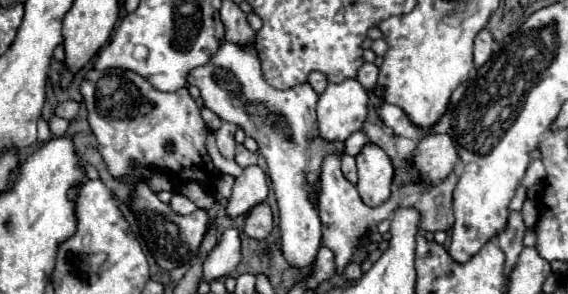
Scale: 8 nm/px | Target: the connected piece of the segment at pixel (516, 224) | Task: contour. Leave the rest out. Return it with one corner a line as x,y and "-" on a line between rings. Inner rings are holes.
511,212
509,214
509,224
507,224
507,230
501,232
497,236
497,242
499,242
499,248
503,250
505,254
505,276
509,276
509,272
513,270
521,250
523,250
523,236
525,236
525,222
523,222
523,216
521,212

